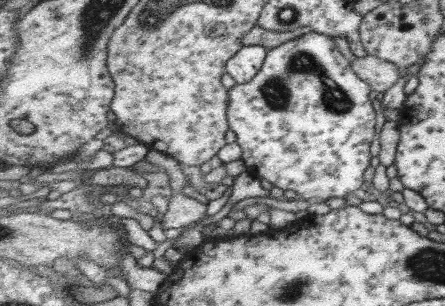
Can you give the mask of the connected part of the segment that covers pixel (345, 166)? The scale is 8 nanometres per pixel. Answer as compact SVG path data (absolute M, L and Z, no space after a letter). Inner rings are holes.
M310 31L292 41L287 41L279 47L269 51L264 66L256 78L250 83L238 84L229 89L230 95L230 109L229 109L229 121L230 129L235 133L236 141L242 146L244 155L244 164L248 171L253 172L258 177L266 179L269 183L279 187L283 191L292 189L298 197L303 200L320 198L328 200L330 198L345 198L346 195L354 193L356 189L362 187L364 183L364 173L366 169L370 167L370 159L372 159L372 153L370 153L370 147L372 147L372 141L376 139L376 127L378 127L378 111L374 109L374 103L372 103L372 86L366 83L366 80L362 79L356 71L352 63L338 51L336 43L332 35L324 35L324 33L316 33Z

